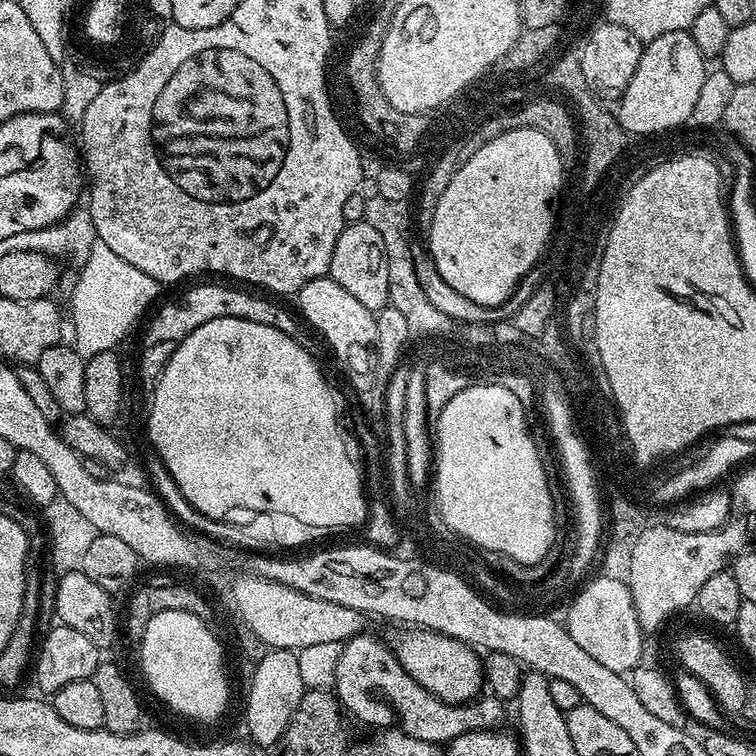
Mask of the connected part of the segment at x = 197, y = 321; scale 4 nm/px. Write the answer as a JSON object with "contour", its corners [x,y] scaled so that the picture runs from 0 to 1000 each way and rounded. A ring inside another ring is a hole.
{"contour":[[[302,373],[291,374],[296,376],[259,376],[250,386],[241,388],[234,397],[217,403],[213,401],[200,414],[201,425],[197,426],[196,435],[190,439],[189,454],[194,456],[209,452],[237,452],[245,450],[262,431],[271,430],[283,421],[302,419],[320,421],[325,426],[341,426],[347,431],[362,431],[362,437],[373,437],[373,442],[380,444],[396,446],[398,443],[397,434],[392,430],[393,419],[390,417],[386,419],[373,403],[353,397],[353,394],[360,394],[340,389],[333,384],[324,384],[317,378],[308,378]],[[306,378],[312,381],[306,381]],[[321,384],[328,386],[321,386]],[[337,389],[344,392],[337,392]]]}

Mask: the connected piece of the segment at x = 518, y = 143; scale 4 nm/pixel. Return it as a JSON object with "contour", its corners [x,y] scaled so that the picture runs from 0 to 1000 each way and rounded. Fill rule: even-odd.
{"contour":[[[709,172],[702,175],[677,175],[677,180],[657,183],[656,190],[646,190],[640,201],[630,201],[624,206],[624,217],[598,238],[593,254],[587,254],[587,265],[582,265],[582,280],[577,280],[577,298],[571,302],[571,320],[565,325],[567,336],[574,341],[579,352],[579,362],[606,384],[606,389],[616,389],[616,394],[623,394],[627,399],[638,399],[638,405],[653,405],[663,402],[679,384],[683,374],[694,365],[704,354],[710,353],[714,332],[726,321],[728,313],[733,307],[733,266],[735,262],[735,243],[741,239],[741,216],[735,210],[735,201],[730,197],[730,190],[721,185],[722,177],[709,180]]]}

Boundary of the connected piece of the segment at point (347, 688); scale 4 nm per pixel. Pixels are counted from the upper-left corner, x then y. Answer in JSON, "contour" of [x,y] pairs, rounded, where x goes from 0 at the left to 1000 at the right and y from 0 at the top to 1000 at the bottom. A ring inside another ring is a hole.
{"contour":[[[478,839],[459,848],[452,860],[452,870],[447,870],[444,882],[444,903],[442,914],[456,943],[472,947],[481,958],[493,958],[493,964],[528,963],[530,968],[542,971],[542,976],[553,976],[558,981],[586,985],[594,979],[606,976],[606,971],[622,966],[643,966],[644,963],[660,964],[667,952],[668,933],[649,918],[636,919],[618,931],[591,931],[585,929],[569,913],[563,913],[556,903],[545,897],[526,876],[522,861],[513,857],[497,841]]]}

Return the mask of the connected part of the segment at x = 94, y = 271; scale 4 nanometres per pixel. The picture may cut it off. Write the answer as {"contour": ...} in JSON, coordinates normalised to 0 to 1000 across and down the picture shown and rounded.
{"contour":[[[131,320],[103,354],[103,362],[106,366],[95,381],[95,434],[101,440],[93,450],[101,467],[112,474],[149,464],[152,455],[161,454],[164,443],[184,426],[185,417],[208,401],[206,390],[214,386],[214,377],[198,362],[188,362],[172,347],[156,341],[146,325]]]}

